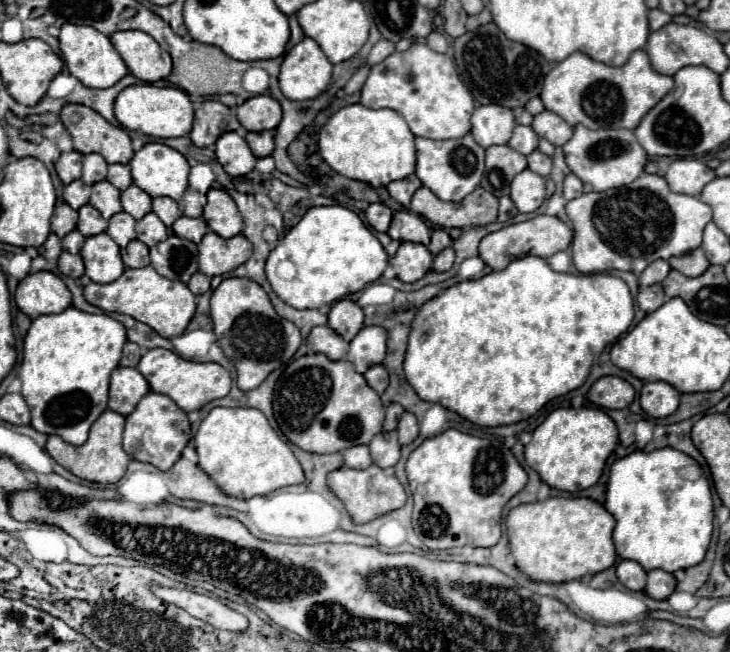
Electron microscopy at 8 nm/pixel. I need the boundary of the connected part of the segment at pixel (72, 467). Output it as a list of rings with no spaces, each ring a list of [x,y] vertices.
[[[106,409],[90,427],[90,435],[84,445],[74,447],[70,443],[64,443],[58,435],[50,435],[46,441],[46,451],[58,465],[62,465],[64,469],[68,469],[70,473],[74,473],[84,481],[116,483],[126,473],[126,465],[130,461],[130,457],[122,449],[122,431],[124,431],[124,417],[120,413]]]

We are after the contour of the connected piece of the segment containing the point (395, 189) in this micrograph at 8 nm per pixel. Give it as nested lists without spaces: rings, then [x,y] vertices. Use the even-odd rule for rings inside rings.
[[[410,175],[410,177],[406,177],[406,179],[392,181],[392,183],[388,185],[388,193],[390,193],[392,199],[396,199],[396,201],[402,203],[404,207],[408,207],[410,201],[412,201],[412,195],[414,195],[420,187],[422,187],[422,183],[418,181],[418,177],[416,177],[416,175]]]

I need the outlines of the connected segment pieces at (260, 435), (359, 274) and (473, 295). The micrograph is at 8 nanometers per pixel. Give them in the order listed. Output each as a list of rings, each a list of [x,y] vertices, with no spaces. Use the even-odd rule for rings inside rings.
[[[214,407],[202,421],[194,437],[194,445],[200,457],[200,469],[224,495],[250,499],[256,495],[268,495],[286,485],[304,483],[304,473],[298,459],[258,409]]]
[[[314,207],[276,245],[266,261],[266,277],[274,293],[294,309],[318,309],[352,295],[380,279],[388,255],[362,219],[342,207]]]
[[[526,255],[526,257],[514,259],[502,271],[492,271],[492,273],[480,277],[480,279],[456,283],[456,285],[448,287],[444,293],[440,293],[438,297],[426,301],[426,305],[422,305],[422,309],[418,309],[418,313],[416,313],[416,317],[412,321],[412,331],[410,331],[410,339],[408,339],[408,351],[406,351],[406,359],[404,359],[404,375],[406,375],[406,381],[418,393],[418,397],[428,401],[428,403],[440,403],[442,407],[446,407],[446,409],[458,413],[460,417],[464,417],[464,419],[468,419],[468,421],[472,421],[476,425],[482,425],[482,427],[510,425],[510,423],[518,423],[522,419],[532,417],[550,399],[566,395],[566,393],[578,389],[586,381],[594,359],[604,351],[604,347],[608,343],[616,341],[622,333],[628,331],[632,319],[634,319],[632,295],[628,291],[628,285],[622,279],[618,279],[614,275],[604,275],[604,273],[594,273],[594,275],[556,273],[556,271],[550,269],[550,265],[542,257]]]

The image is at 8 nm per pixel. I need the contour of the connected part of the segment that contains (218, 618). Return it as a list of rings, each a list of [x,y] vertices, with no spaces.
[[[152,585],[150,589],[158,599],[188,611],[192,617],[202,619],[216,629],[242,631],[248,627],[248,619],[244,615],[230,609],[216,597],[200,595],[190,589],[172,589],[172,587],[156,587],[156,585]]]

